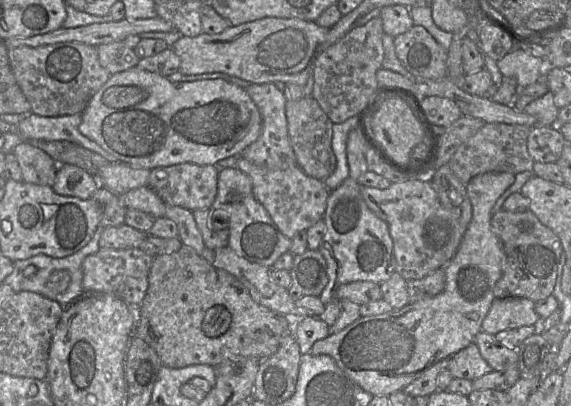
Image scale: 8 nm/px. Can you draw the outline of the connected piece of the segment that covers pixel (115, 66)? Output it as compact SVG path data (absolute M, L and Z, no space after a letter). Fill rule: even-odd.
M123 41L98 45L97 53L99 63L111 75L137 67L140 60L134 49L129 48Z

